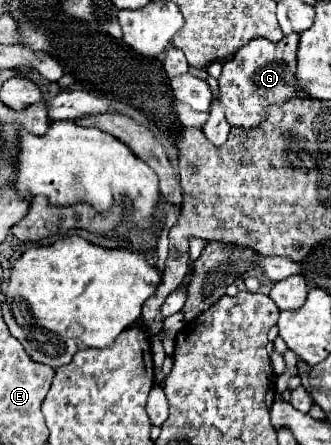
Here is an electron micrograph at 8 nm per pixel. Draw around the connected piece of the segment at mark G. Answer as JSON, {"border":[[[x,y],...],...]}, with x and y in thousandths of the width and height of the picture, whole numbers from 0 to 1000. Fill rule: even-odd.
{"border":[[[870,76],[846,94],[816,94],[804,85],[755,90],[749,103],[677,139],[677,157],[659,175],[665,189],[665,234],[683,252],[683,270],[713,288],[779,288],[810,261],[810,247],[852,238],[882,220],[924,220],[924,207],[894,180],[894,117],[906,76]]]}

